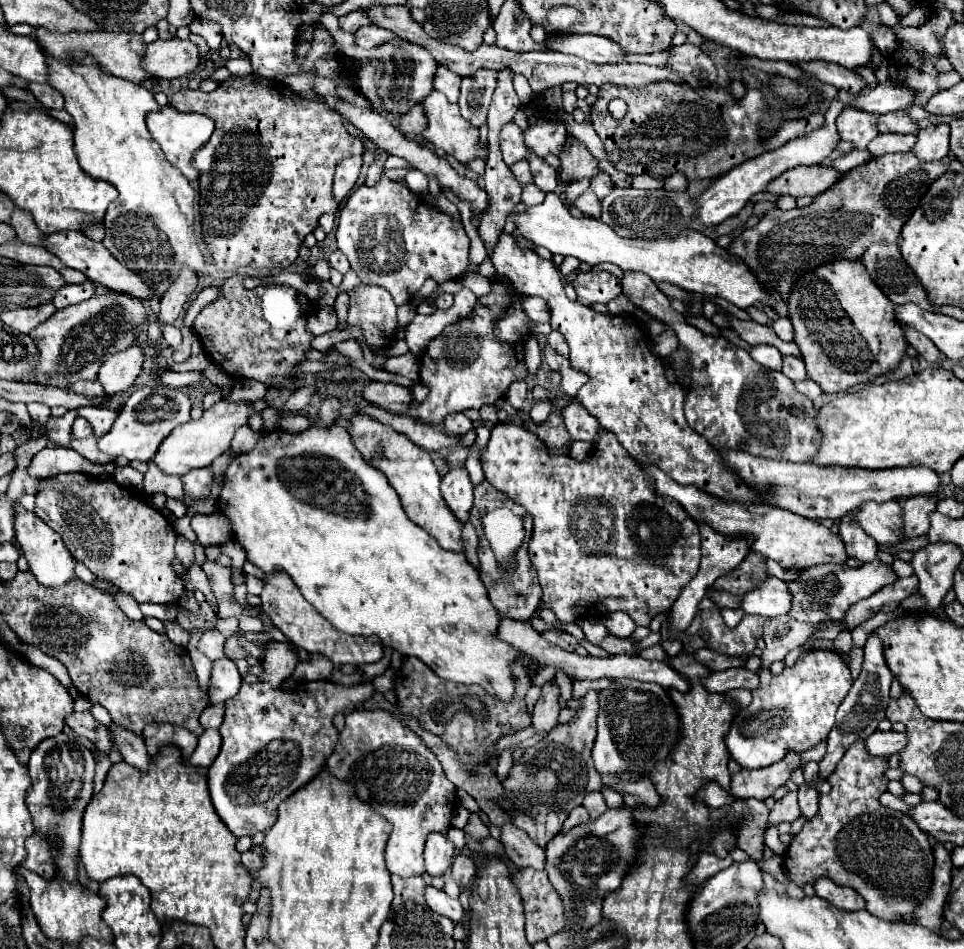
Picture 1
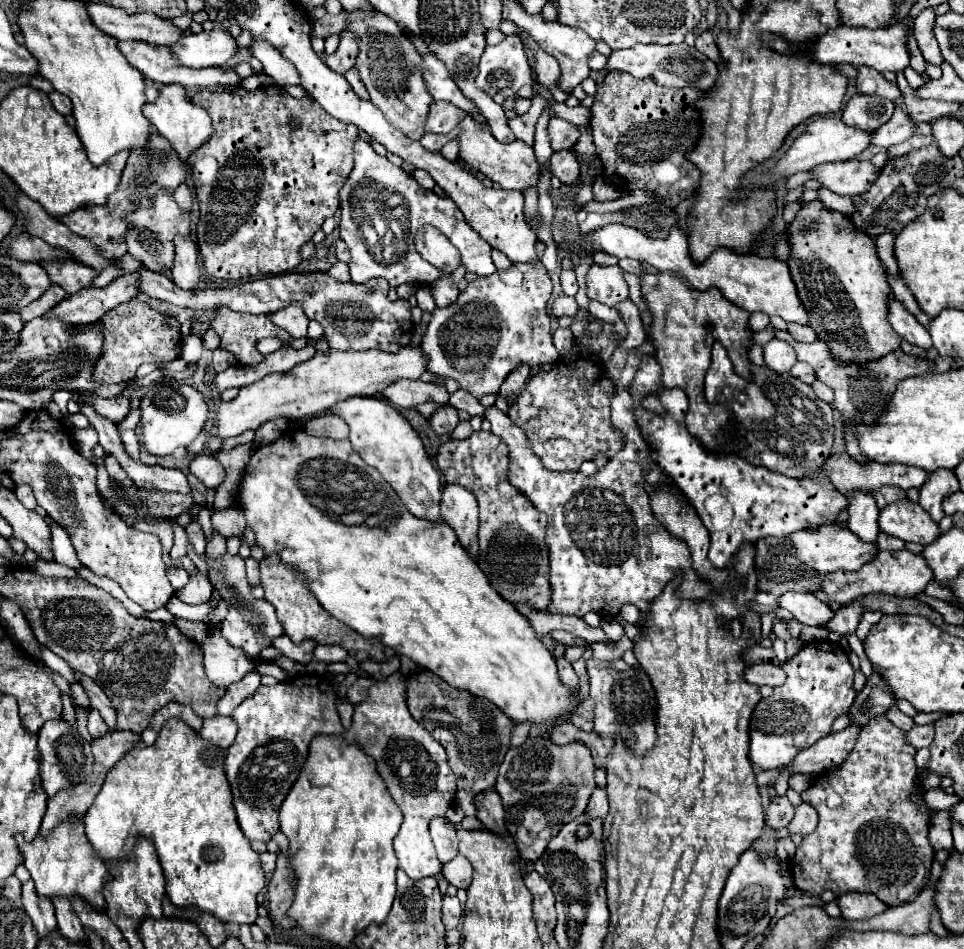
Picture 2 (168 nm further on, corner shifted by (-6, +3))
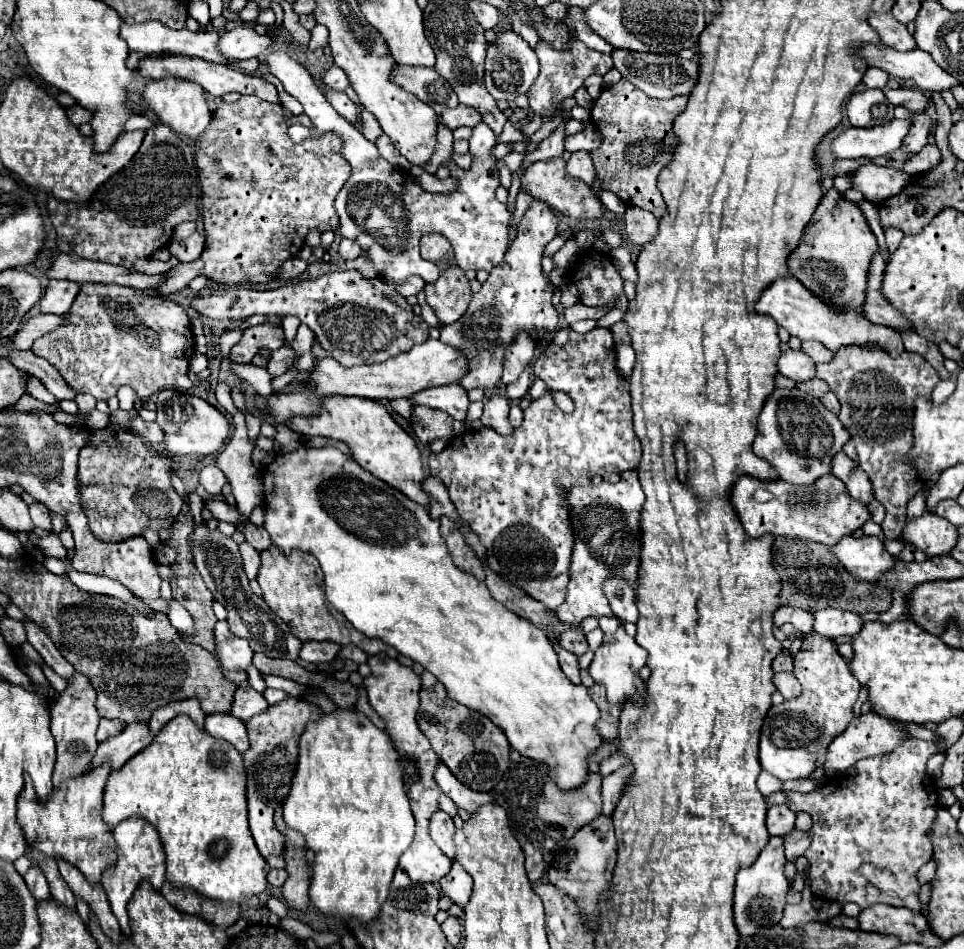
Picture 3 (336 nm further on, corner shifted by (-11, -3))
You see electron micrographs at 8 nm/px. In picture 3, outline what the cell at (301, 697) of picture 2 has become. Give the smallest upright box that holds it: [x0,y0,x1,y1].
[243,698,323,856]

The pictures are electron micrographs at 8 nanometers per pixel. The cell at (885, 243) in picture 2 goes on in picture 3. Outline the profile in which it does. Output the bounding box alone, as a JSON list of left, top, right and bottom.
[885,228,903,252]

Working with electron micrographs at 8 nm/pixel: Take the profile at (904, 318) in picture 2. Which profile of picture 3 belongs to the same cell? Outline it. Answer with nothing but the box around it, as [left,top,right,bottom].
[863,250,911,330]

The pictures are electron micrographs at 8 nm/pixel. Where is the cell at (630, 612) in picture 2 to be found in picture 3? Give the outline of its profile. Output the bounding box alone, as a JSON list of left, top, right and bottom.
[603,576,639,622]

